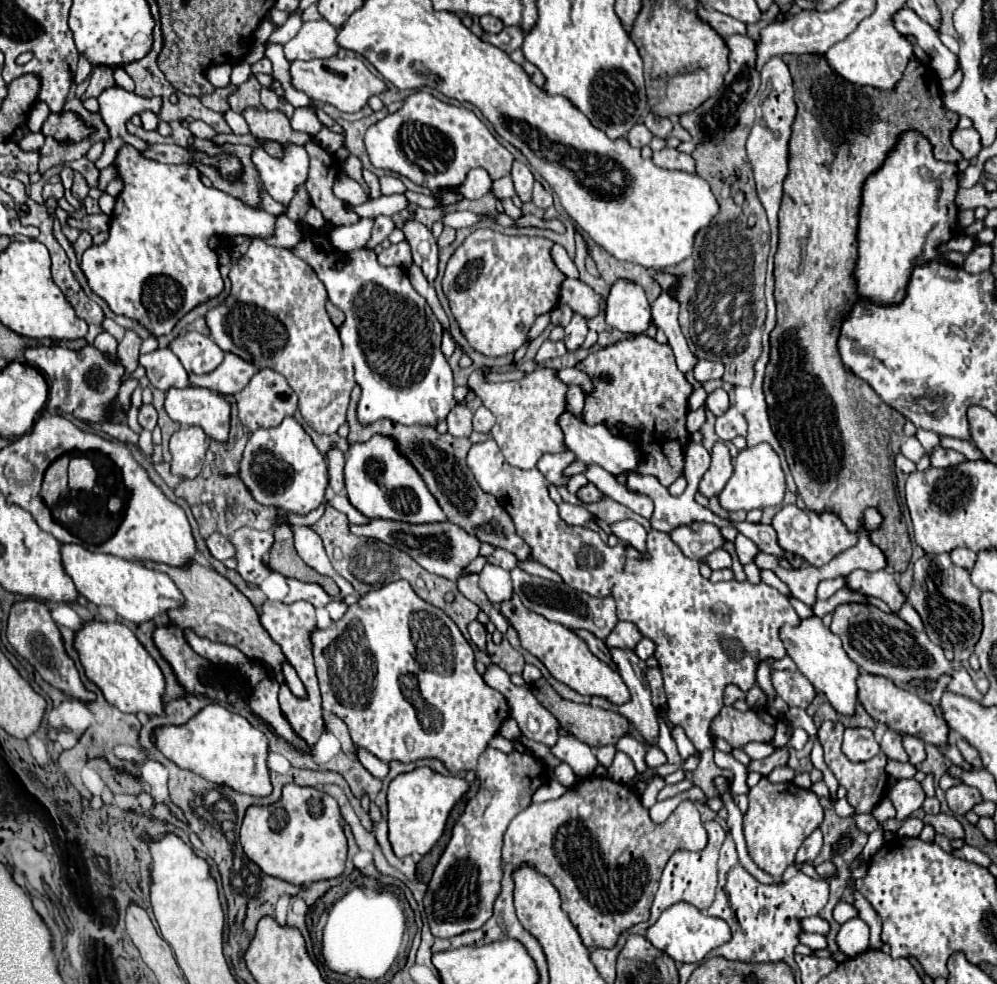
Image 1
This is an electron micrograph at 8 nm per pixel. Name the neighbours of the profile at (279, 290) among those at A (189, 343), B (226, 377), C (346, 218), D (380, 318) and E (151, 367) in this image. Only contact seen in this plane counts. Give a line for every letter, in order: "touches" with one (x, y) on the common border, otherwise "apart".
A: touches (216, 344)
B: touches (243, 359)
C: apart
D: touches (313, 270)
E: apart

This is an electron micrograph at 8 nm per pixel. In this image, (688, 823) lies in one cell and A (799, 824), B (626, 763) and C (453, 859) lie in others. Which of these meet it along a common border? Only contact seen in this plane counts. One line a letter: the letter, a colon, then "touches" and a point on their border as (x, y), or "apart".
A: apart
B: touches (616, 781)
C: touches (507, 827)

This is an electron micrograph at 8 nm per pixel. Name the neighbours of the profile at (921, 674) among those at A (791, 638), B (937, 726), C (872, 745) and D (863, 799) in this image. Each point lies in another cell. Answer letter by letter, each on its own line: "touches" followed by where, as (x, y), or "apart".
A: touches (843, 648)
B: touches (887, 678)
C: apart
D: apart

